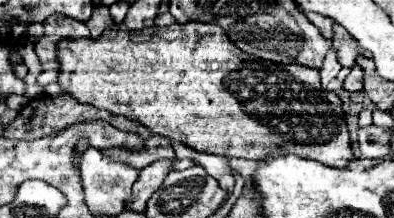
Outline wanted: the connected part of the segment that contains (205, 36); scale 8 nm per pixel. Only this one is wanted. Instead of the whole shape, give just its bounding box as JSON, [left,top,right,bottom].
[58,21,354,169]

